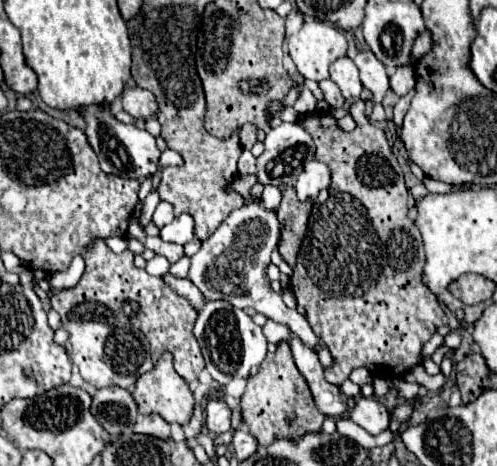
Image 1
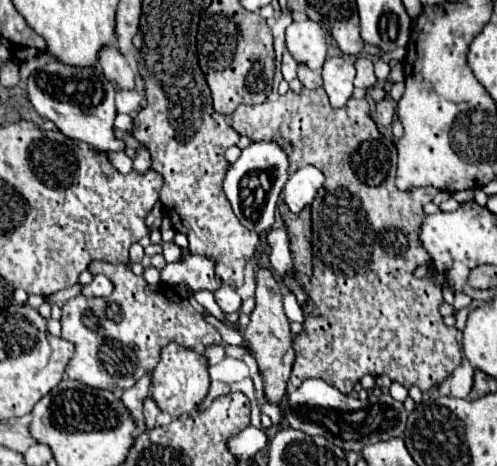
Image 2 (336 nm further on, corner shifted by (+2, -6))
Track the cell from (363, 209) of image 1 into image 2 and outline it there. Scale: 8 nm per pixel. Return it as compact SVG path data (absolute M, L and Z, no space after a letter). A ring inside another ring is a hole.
M303 88L301 94L287 92L285 96L279 96L273 102L263 102L263 104L257 104L257 106L239 106L233 112L233 128L237 130L237 134L247 136L253 142L255 140L269 140L269 138L277 138L279 142L291 142L293 150L289 154L293 154L293 158L289 158L291 160L289 172L295 172L297 166L311 164L311 166L319 168L323 172L323 176L325 176L325 190L327 190L327 194L325 194L323 202L319 206L315 206L315 210L313 210L313 238L311 238L311 242L313 242L313 276L305 284L307 300L303 304L303 314L305 314L303 330L297 334L297 338L293 338L295 364L293 364L293 370L291 370L291 384L299 386L301 382L305 382L309 378L321 378L321 380L329 382L331 386L337 386L337 390L341 390L343 394L351 394L355 382L359 382L365 374L371 374L371 376L387 374L393 382L399 382L405 388L417 386L421 392L441 384L461 364L461 358L463 358L461 344L457 340L457 328L449 328L449 326L443 324L443 318L439 314L439 306L443 304L443 294L433 284L431 276L427 276L423 280L413 278L413 270L419 264L429 264L429 254L423 250L423 246L419 242L419 226L421 226L421 218L425 216L423 214L423 206L433 200L433 196L437 194L437 188L423 188L423 190L415 190L415 192L409 192L409 194L399 192L395 188L397 148L393 146L391 140L381 136L381 132L377 130L377 124L369 116L369 104L365 100L351 98L343 108L333 108L329 104L329 98L327 98L323 88L317 88L317 90Z

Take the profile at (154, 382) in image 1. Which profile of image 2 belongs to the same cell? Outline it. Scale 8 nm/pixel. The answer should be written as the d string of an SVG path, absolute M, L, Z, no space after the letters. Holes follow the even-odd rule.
M171 342L161 350L161 360L151 372L151 398L157 402L159 410L179 418L181 414L189 414L195 410L209 392L209 374L207 374L207 360L193 350L185 350L183 346Z

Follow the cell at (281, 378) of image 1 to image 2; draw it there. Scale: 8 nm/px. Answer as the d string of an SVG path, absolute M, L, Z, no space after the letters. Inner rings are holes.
M261 268L257 272L255 300L257 300L257 306L251 314L249 326L243 332L243 340L245 340L245 346L253 352L253 358L257 360L259 374L261 374L263 386L265 386L263 388L265 398L271 404L281 404L281 400L285 398L285 392L287 392L287 380L289 380L289 374L291 374L293 358L295 358L293 346L291 346L293 336L291 336L289 320L287 320L285 310L283 310L283 294L279 290L279 284L271 276L271 272L265 270L265 268Z

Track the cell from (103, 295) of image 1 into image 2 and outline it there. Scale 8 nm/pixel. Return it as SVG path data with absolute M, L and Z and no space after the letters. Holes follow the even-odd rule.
M93 260L89 264L89 272L93 276L103 274L111 280L113 292L105 298L87 298L79 294L77 298L71 298L69 302L63 304L63 316L61 316L61 338L69 340L75 346L75 356L67 364L67 376L73 380L79 380L87 386L101 388L101 390L127 390L131 388L141 376L149 374L157 362L159 362L159 352L171 342L177 342L189 350L195 348L197 342L201 342L205 348L213 344L221 344L219 332L207 324L201 314L193 310L193 306L177 296L177 292L171 286L151 286L143 280L143 276L133 274L133 270L127 264L109 264L101 260Z

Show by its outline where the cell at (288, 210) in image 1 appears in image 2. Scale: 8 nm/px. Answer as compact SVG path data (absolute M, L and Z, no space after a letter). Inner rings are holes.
M285 202L279 206L281 218L287 226L289 234L289 250L293 258L293 268L305 276L313 274L311 268L311 222L309 222L309 212L293 214Z

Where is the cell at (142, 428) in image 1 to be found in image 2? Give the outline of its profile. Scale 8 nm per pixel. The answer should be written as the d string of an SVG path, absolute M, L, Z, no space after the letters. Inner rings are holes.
M147 398L147 400L145 400L145 408L143 408L143 412L145 412L145 426L147 426L147 430L155 428L159 408L157 408L157 404L155 404L151 398Z

